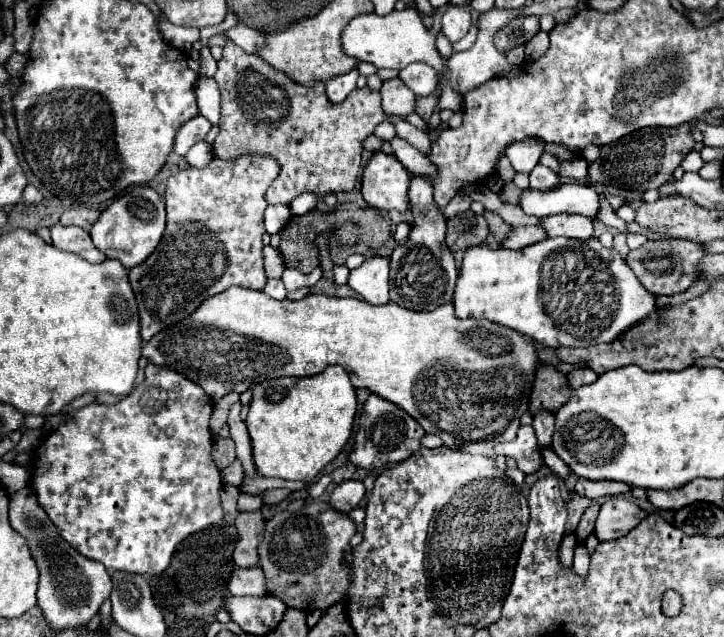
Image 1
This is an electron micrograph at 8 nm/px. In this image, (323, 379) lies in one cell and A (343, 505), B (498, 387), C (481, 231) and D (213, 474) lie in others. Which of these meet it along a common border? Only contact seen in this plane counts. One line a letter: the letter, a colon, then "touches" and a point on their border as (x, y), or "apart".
A: apart
B: touches (310, 375)
C: apart
D: apart

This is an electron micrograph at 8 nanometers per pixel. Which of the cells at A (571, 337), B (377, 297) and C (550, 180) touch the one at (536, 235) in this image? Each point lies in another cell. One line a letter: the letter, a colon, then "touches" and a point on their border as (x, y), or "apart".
A: touches (525, 246)
B: apart
C: apart

